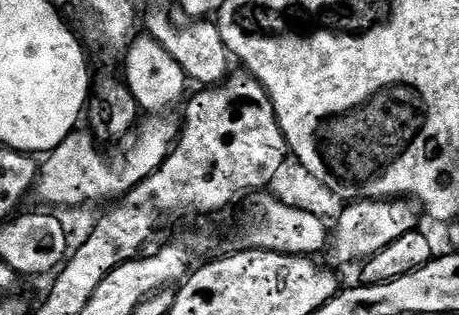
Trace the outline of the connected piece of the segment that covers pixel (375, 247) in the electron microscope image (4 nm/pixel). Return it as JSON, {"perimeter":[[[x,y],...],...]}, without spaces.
{"perimeter":[[[384,198],[381,200],[352,200],[350,203],[346,205],[347,209],[344,210],[343,213],[339,216],[339,221],[336,222],[335,228],[333,224],[333,231],[329,236],[329,243],[325,248],[325,255],[327,254],[326,263],[331,266],[336,266],[335,264],[351,264],[354,260],[359,260],[358,262],[366,261],[368,256],[375,256],[381,250],[385,250],[385,246],[389,246],[393,242],[397,240],[397,238],[401,238],[401,234],[409,234],[410,232],[416,231],[420,227],[419,224],[419,216],[421,217],[421,208],[418,203],[414,199],[411,198]]]}

